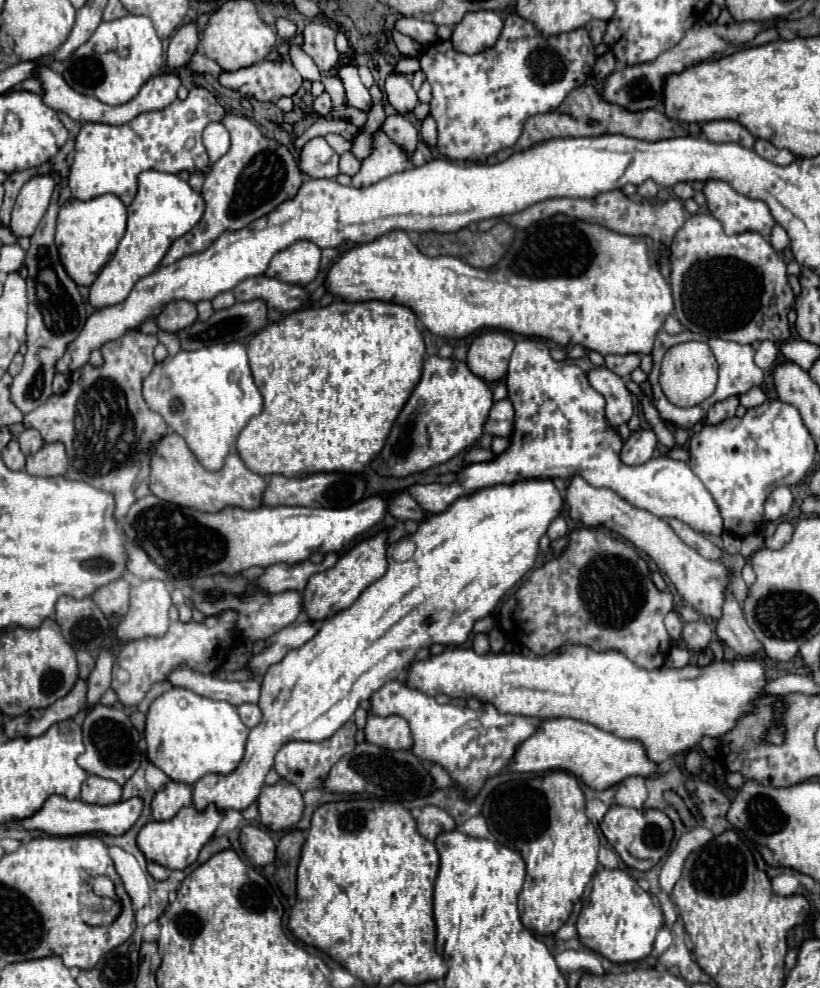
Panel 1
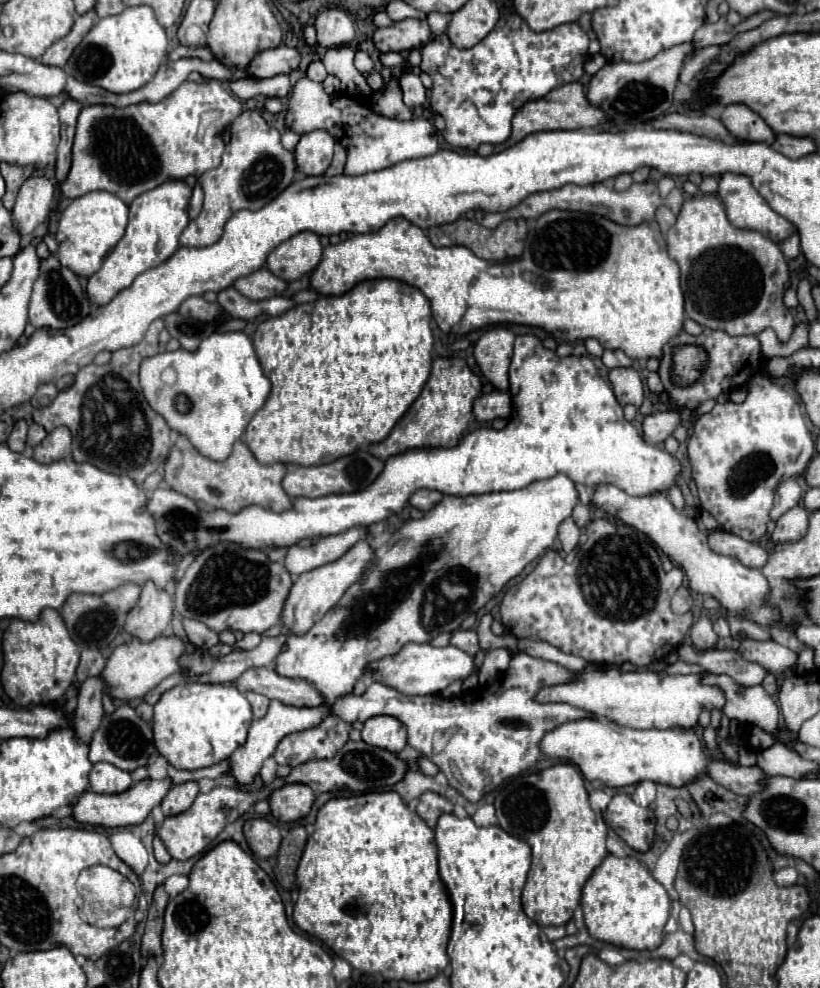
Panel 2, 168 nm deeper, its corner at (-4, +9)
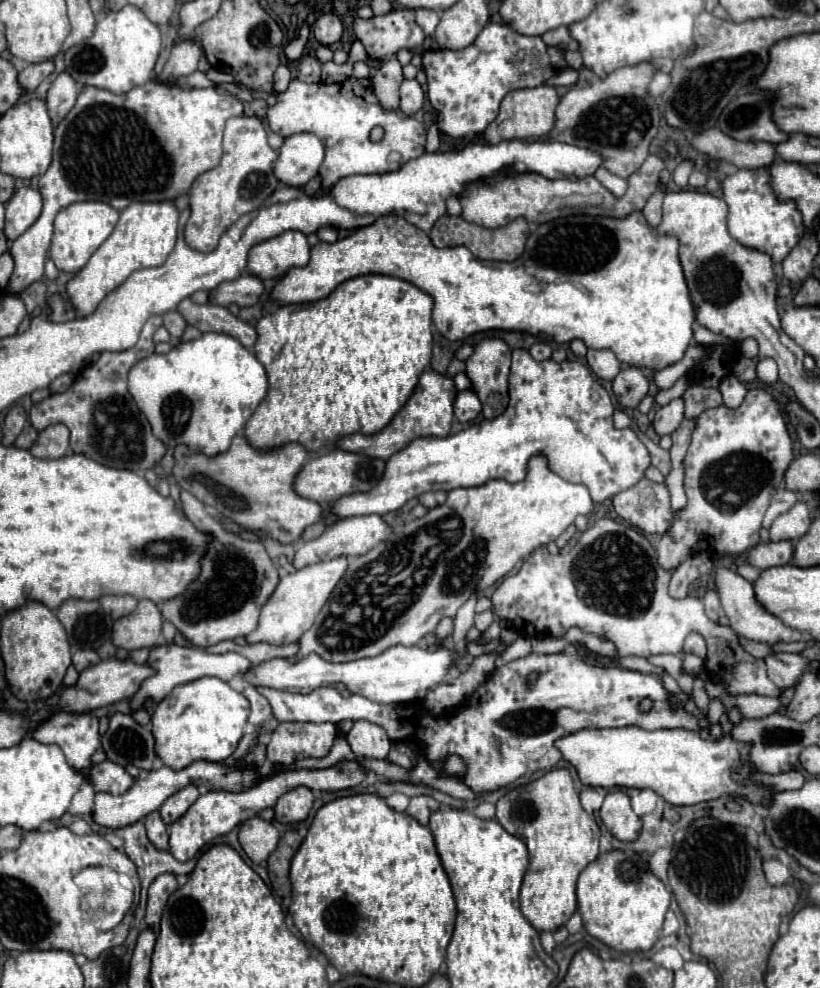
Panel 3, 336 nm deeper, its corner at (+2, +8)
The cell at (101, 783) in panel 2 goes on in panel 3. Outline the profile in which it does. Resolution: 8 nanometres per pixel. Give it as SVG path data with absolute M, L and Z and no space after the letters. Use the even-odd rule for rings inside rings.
M105 760L101 764L95 764L89 772L89 782L97 792L109 792L109 794L123 794L131 788L133 778L127 774L127 770L119 764L113 764L111 760Z

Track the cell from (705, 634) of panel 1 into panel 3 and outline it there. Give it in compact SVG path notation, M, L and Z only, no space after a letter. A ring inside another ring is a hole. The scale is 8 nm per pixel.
M697 632L689 634L687 640L685 640L685 646L683 646L683 652L685 652L685 654L691 652L691 654L697 654L699 658L705 658L707 648L705 648L705 640L703 640L703 636L697 634Z

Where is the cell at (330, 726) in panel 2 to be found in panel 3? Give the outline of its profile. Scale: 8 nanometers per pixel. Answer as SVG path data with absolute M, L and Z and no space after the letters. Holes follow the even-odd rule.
M281 722L267 744L267 760L291 766L303 758L323 758L331 750L335 738L337 726L329 722Z

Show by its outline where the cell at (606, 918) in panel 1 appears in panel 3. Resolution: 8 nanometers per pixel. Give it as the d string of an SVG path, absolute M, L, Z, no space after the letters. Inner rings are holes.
M611 850L599 854L579 876L577 882L579 914L585 930L615 950L647 952L657 942L671 894L649 870L647 858L637 852Z

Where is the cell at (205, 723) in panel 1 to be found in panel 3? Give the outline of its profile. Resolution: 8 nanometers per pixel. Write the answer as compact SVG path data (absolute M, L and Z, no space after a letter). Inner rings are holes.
M236 676L234 685L219 678L201 678L173 688L173 692L157 704L151 716L155 752L163 764L171 770L183 770L197 760L227 760L235 752L243 736L243 726L247 724L249 700L239 694L247 686L252 685Z

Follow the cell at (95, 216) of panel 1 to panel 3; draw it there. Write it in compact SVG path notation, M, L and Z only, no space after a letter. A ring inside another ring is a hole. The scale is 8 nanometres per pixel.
M75 202L63 208L55 218L55 236L51 242L51 260L61 272L79 272L91 254L107 240L119 220L119 212L105 202Z

